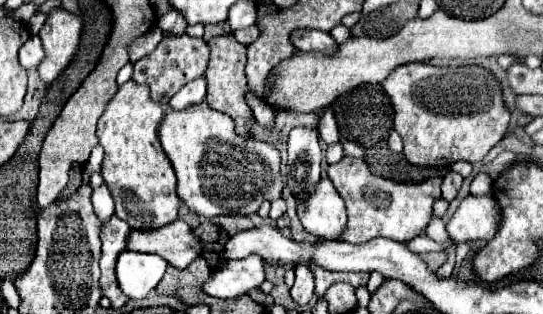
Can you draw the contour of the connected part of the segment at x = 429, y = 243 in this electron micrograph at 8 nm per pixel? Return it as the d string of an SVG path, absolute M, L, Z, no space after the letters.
M418 234L414 240L406 242L408 250L414 250L416 254L426 254L426 252L440 252L442 246L438 242L434 242L432 238L428 238L426 234Z

